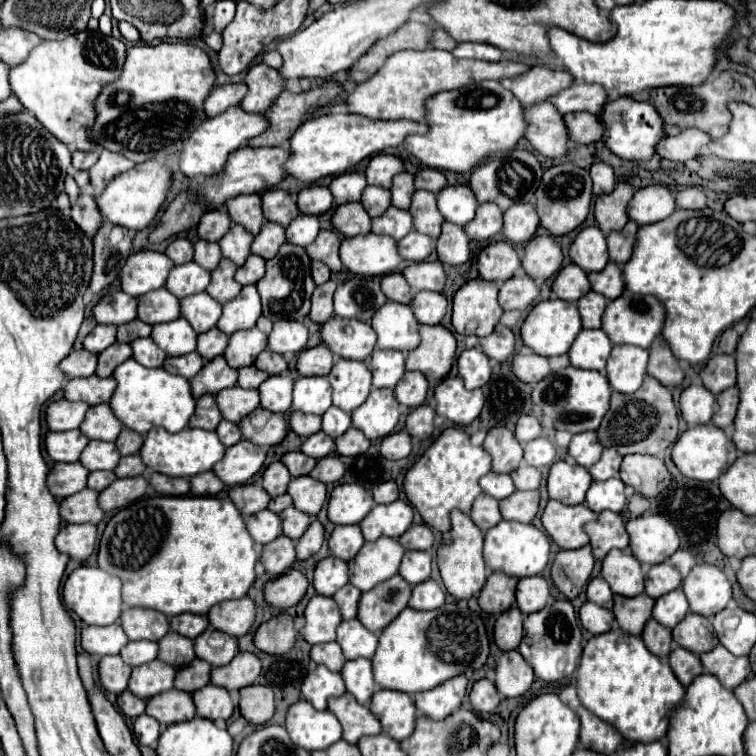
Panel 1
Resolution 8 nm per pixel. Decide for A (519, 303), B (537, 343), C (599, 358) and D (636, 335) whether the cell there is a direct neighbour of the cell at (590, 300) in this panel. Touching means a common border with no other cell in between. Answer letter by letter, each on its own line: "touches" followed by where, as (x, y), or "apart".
A: apart
B: touches (579, 315)
C: touches (591, 328)
D: touches (602, 314)

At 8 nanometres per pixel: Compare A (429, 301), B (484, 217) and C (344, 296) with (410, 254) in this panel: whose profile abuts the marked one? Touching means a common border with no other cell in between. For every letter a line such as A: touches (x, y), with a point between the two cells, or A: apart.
A: apart
B: apart
C: apart

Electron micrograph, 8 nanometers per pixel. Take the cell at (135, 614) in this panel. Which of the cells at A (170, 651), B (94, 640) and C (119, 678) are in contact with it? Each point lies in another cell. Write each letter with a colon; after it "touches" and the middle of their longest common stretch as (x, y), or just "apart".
A: touches (163, 635)
B: touches (123, 631)
C: apart

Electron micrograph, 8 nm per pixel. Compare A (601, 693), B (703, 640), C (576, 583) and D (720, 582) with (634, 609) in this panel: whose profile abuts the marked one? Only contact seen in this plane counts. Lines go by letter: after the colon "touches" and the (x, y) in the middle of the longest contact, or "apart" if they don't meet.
A: touches (627, 633)
B: apart
C: apart
D: apart

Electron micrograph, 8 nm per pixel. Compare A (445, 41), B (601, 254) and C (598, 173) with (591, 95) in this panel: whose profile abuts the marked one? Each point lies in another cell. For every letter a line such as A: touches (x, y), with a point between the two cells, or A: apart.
A: apart
B: apart
C: apart

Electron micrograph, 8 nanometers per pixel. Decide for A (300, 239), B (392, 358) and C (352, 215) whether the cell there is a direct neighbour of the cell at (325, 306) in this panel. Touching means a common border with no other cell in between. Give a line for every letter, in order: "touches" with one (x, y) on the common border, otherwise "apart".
A: apart
B: apart
C: apart

